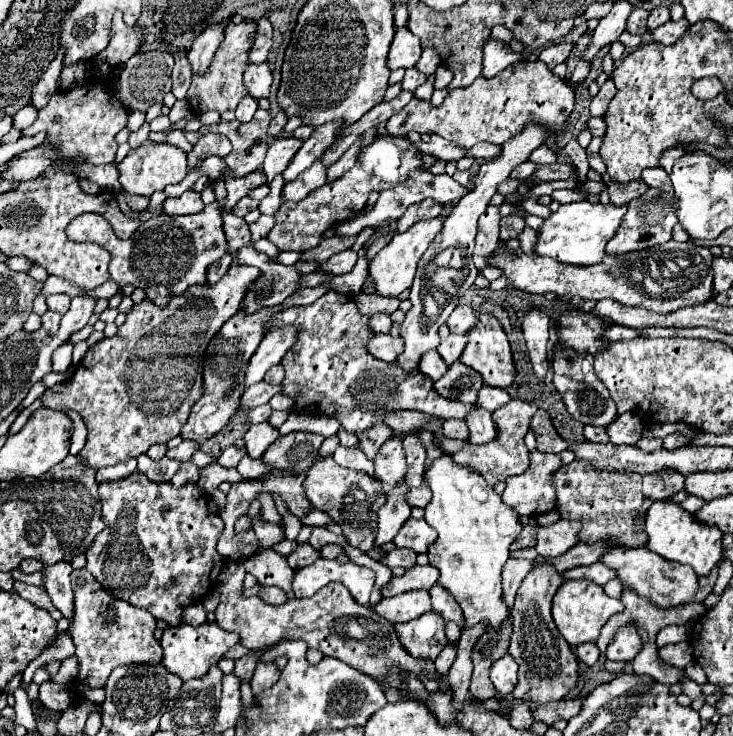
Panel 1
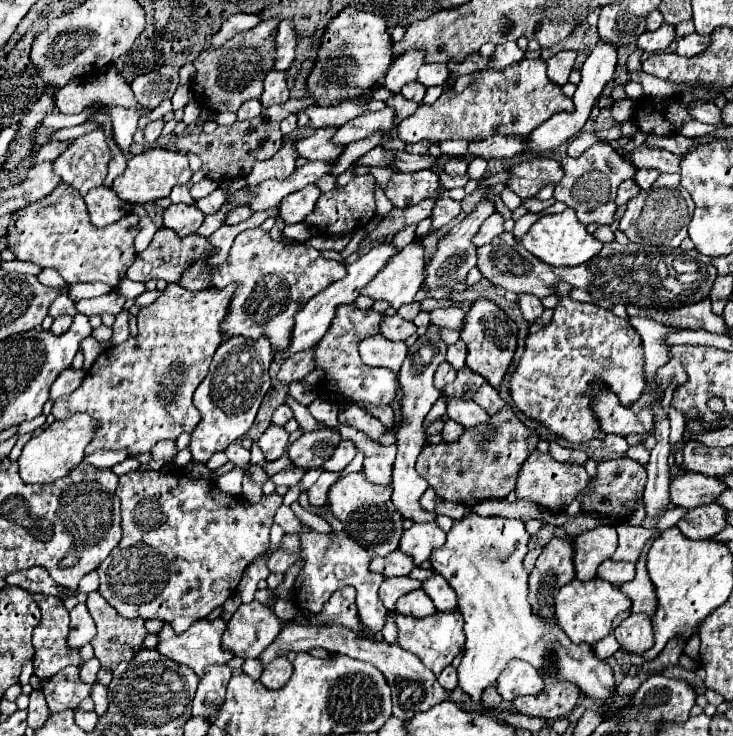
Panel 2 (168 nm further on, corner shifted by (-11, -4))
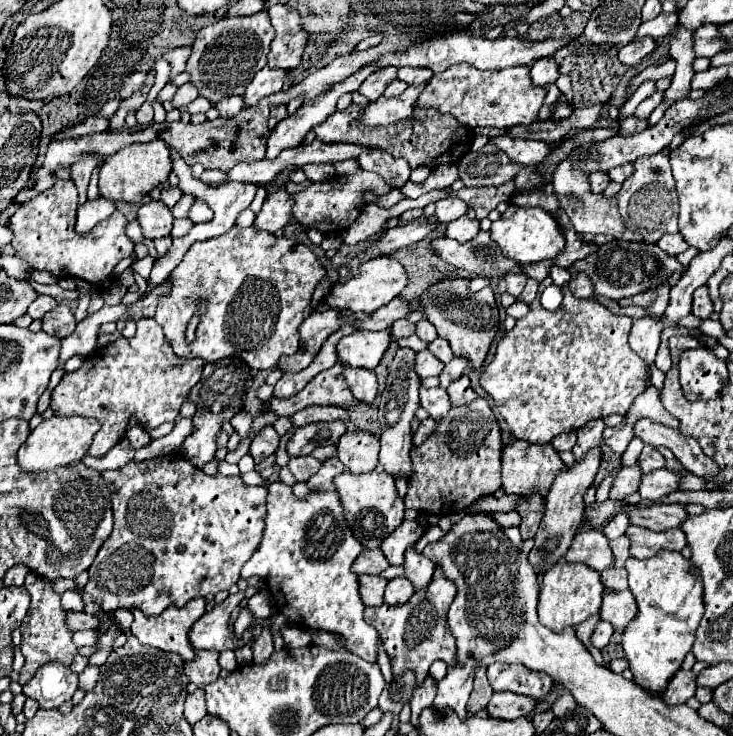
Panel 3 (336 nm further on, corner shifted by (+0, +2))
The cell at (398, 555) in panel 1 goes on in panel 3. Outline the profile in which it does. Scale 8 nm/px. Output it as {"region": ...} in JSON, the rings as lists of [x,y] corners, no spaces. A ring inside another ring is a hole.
{"region":[[[365,549],[353,563],[353,571],[359,575],[379,575],[389,567],[387,557],[381,549]]]}

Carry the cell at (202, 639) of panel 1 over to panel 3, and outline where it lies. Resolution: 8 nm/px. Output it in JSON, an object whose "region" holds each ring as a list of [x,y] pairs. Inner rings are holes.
{"region":[[[205,599],[189,601],[185,609],[165,609],[161,615],[145,615],[141,609],[131,609],[131,613],[135,617],[131,633],[141,645],[179,653],[183,661],[195,659],[197,651],[189,641],[189,631],[205,615]]]}

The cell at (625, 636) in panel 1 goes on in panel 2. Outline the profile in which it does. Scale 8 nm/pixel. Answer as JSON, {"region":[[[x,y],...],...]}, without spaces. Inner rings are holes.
{"region":[[[630,613],[614,629],[614,637],[618,639],[618,643],[622,645],[622,649],[626,653],[638,653],[638,655],[642,655],[654,643],[650,617],[644,615],[644,613]]]}

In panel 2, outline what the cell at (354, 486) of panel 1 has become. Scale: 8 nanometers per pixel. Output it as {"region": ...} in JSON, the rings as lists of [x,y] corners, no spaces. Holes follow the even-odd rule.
{"region":[[[350,473],[340,477],[328,491],[330,507],[344,525],[344,531],[362,547],[366,547],[374,557],[388,555],[390,551],[394,551],[404,533],[402,527],[404,519],[400,519],[400,511],[392,507],[390,495],[392,495],[390,485],[372,485],[362,473]]]}

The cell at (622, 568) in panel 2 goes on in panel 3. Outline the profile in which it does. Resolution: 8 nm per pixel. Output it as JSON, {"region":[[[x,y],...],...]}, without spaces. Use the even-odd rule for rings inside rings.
{"region":[[[619,537],[615,541],[611,541],[611,551],[613,551],[613,567],[623,567],[625,559],[629,557],[629,539],[627,537]]]}

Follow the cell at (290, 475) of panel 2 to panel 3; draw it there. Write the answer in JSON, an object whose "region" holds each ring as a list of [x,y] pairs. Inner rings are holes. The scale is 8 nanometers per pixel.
{"region":[[[307,455],[307,457],[291,457],[287,467],[295,475],[297,481],[307,481],[313,473],[317,473],[317,469],[321,467],[321,461],[313,459],[311,455]]]}

